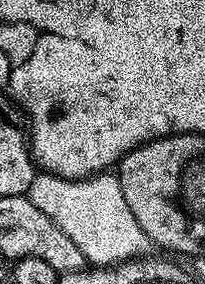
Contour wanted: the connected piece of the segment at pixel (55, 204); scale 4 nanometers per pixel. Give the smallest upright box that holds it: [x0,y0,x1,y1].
[28,174,151,265]

